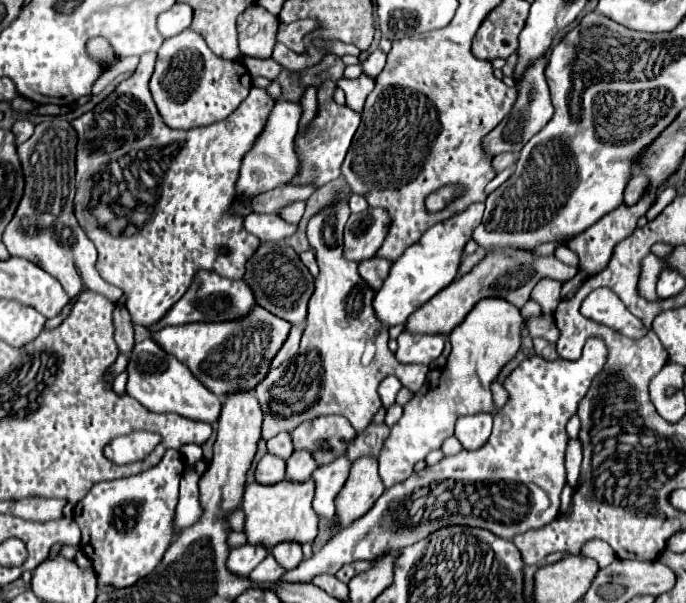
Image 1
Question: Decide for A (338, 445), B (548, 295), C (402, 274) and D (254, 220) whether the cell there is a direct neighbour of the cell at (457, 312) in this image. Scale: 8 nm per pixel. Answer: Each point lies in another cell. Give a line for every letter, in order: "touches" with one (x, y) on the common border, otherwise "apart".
A: apart
B: touches (538, 282)
C: touches (428, 300)
D: apart

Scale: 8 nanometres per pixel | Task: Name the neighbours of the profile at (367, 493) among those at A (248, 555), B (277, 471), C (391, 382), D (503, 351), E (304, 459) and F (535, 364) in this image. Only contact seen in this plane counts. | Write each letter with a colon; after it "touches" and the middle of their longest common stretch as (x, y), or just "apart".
A: apart
B: apart
C: apart
D: touches (379, 473)
E: apart
F: touches (366, 512)

